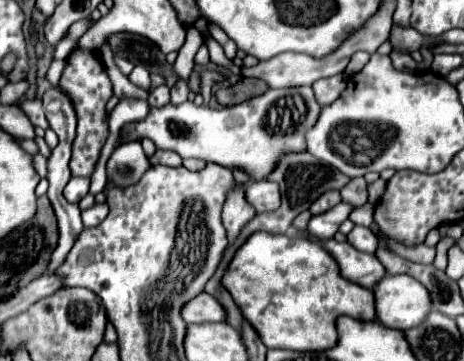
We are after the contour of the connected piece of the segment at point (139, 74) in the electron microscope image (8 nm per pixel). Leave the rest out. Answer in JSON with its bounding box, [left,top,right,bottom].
[128,65,151,89]

